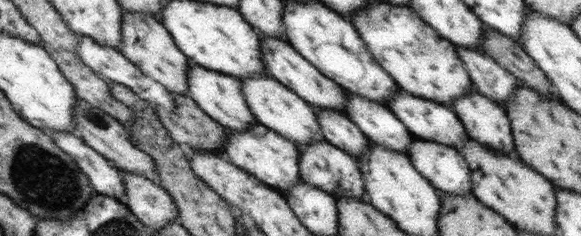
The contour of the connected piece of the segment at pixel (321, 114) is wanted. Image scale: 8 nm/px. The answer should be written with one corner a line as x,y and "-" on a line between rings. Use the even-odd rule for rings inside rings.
314,108
314,111
317,113
317,122
327,142
343,149
356,159
367,152
370,140
345,114
328,109

